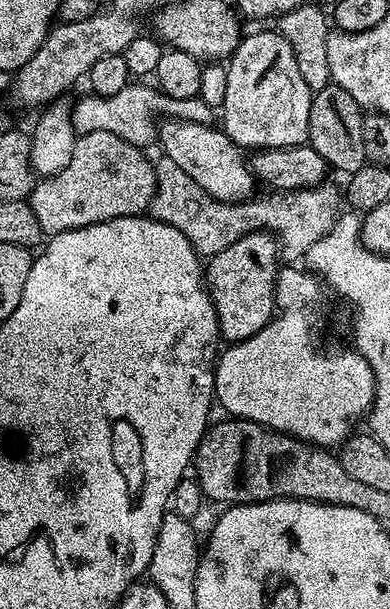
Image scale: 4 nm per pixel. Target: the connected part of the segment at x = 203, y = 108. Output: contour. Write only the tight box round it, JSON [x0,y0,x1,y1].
[71,82,213,146]

